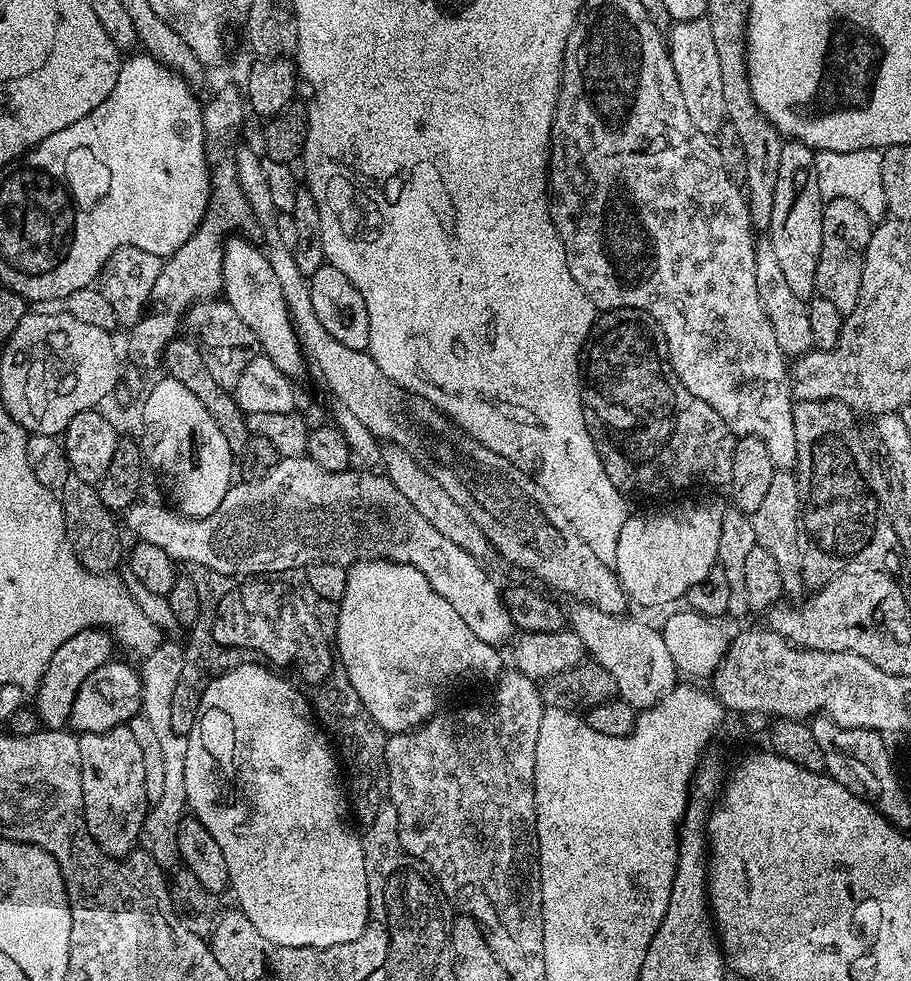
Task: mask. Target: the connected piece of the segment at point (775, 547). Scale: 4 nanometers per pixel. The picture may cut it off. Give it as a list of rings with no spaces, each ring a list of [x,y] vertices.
[[[776,470],[774,472],[770,481],[770,487],[767,488],[767,493],[764,495],[762,506],[758,508],[756,513],[750,516],[750,519],[754,526],[757,545],[766,550],[770,550],[770,558],[774,558],[774,562],[778,562],[778,574],[782,578],[784,596],[788,598],[790,598],[790,596],[796,596],[795,598],[803,597],[806,592],[806,585],[804,576],[800,573],[802,570],[802,554],[798,550],[798,530],[800,529],[800,484],[796,481],[795,471]]]

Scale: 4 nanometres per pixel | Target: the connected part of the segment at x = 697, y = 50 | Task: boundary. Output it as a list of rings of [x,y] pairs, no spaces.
[[[707,19],[673,23],[666,43],[668,57],[672,59],[674,74],[678,78],[678,90],[682,90],[686,111],[690,113],[690,122],[708,137],[719,136],[726,126],[726,98],[722,98],[722,70],[718,66],[718,50],[714,47],[714,34],[710,34]]]

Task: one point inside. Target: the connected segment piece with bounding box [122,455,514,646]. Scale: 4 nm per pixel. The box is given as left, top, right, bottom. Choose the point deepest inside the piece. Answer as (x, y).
(299, 514)

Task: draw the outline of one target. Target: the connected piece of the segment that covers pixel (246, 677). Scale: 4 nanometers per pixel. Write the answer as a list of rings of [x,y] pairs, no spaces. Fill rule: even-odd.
[[[240,664],[237,668],[232,668],[229,672],[224,672],[221,676],[212,676],[202,694],[200,710],[197,714],[196,723],[191,732],[187,735],[188,745],[186,746],[186,798],[188,799],[188,808],[191,815],[198,822],[202,822],[202,826],[206,826],[206,830],[210,830],[210,838],[214,838],[214,842],[218,842],[218,846],[222,849],[222,854],[226,858],[226,870],[228,871],[228,882],[230,892],[236,895],[239,911],[246,914],[246,918],[250,918],[250,922],[254,922],[254,927],[262,933],[262,938],[266,938],[269,945],[276,948],[329,948],[335,944],[342,942],[354,942],[362,934],[362,930],[368,925],[368,879],[366,878],[366,858],[362,854],[361,837],[356,836],[353,830],[345,823],[344,802],[341,800],[339,785],[336,782],[335,765],[332,762],[332,756],[329,756],[327,744],[316,729],[312,728],[311,721],[307,720],[308,711],[304,706],[301,696],[296,696],[288,685],[281,684],[280,680],[273,679],[273,675],[268,666],[260,664]]]

